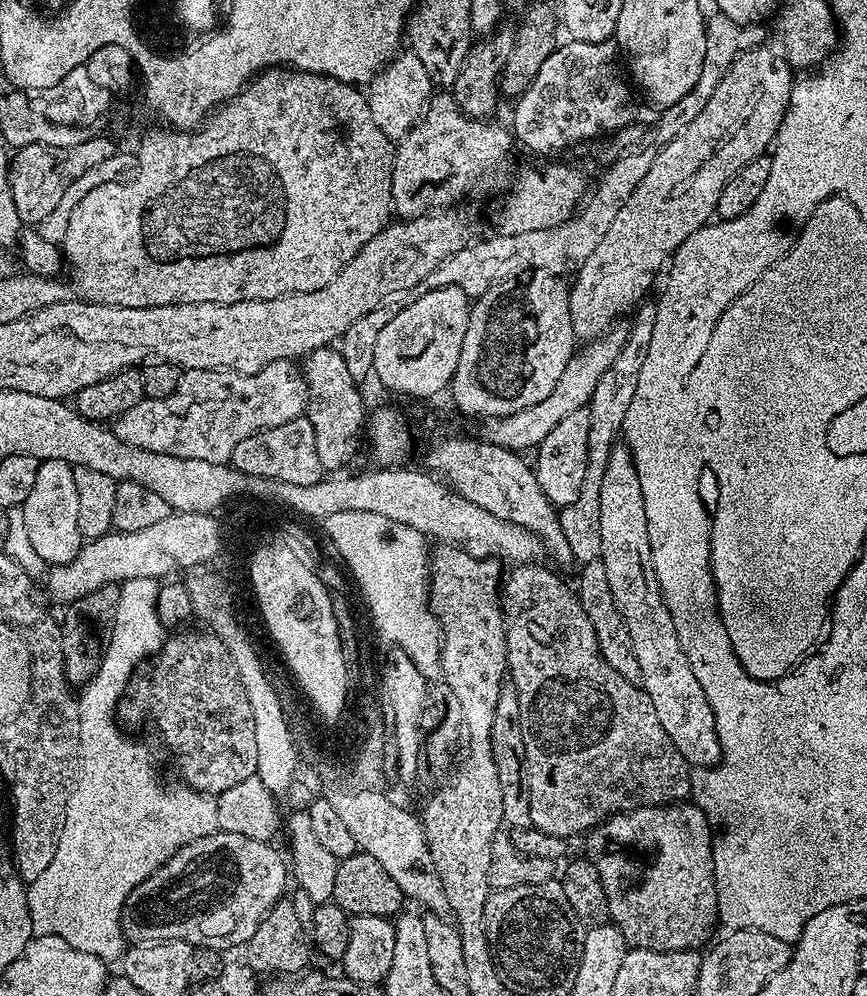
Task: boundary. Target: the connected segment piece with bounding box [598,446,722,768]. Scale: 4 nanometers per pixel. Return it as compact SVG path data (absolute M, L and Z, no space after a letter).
M627 447L612 449L604 470L604 480L598 486L598 495L600 555L606 566L610 590L626 622L630 642L634 642L634 658L638 658L638 667L642 669L644 693L654 702L654 710L658 710L658 718L682 758L696 768L713 767L722 760L714 710L710 708L698 678L694 678L690 662L686 662L682 642L678 642L678 630L674 630L674 618L670 618L658 574L652 565L646 502L636 473L636 463L632 461Z

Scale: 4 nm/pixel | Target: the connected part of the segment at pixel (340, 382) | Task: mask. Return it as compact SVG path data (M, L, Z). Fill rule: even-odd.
M332 346L319 348L303 357L302 371L308 384L306 415L314 426L314 438L318 442L318 460L325 470L340 468L352 460L356 443L361 443L366 428L366 408L361 385L350 376L342 354Z

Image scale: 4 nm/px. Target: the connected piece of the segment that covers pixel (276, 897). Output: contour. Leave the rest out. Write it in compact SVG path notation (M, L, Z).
M219 830L182 846L126 898L120 911L120 925L125 937L132 942L181 940L193 948L215 948L223 945L227 936L232 936L237 946L247 944L250 938L254 938L254 930L258 930L269 910L280 903L288 880L290 884L290 868L285 853L283 856L272 846L266 840Z

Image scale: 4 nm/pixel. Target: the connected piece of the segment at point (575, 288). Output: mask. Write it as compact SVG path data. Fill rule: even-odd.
M753 46L737 56L722 82L718 82L718 90L714 90L710 102L706 102L706 110L702 110L702 114L698 114L698 118L694 118L694 122L690 122L690 126L674 138L674 142L663 145L657 151L650 174L638 182L638 190L634 190L634 194L630 194L630 202L618 210L618 218L614 218L614 226L610 226L606 238L602 238L598 250L594 250L594 254L590 254L590 258L586 258L584 265L575 273L576 281L571 281L568 301L577 341L592 342L603 337L612 331L619 316L626 315L632 307L635 309L645 299L643 296L655 282L656 275L665 271L682 242L716 216L718 198L726 182L730 182L742 166L769 151L788 109L794 69L777 49L775 52L772 48L760 47Z

